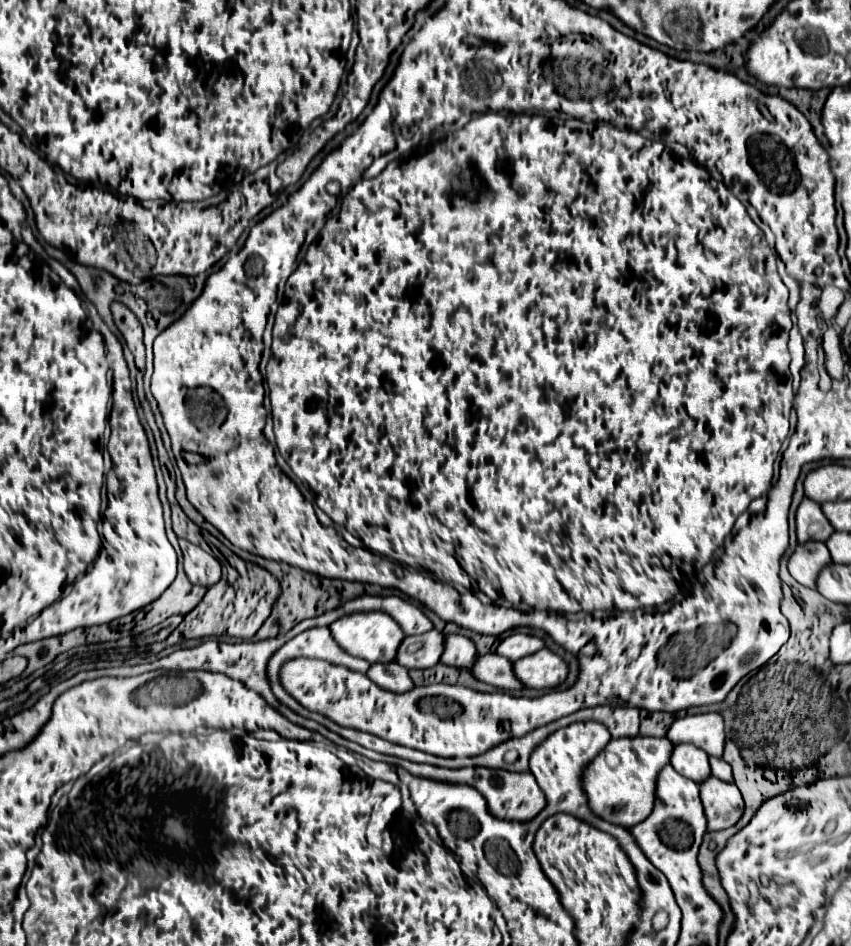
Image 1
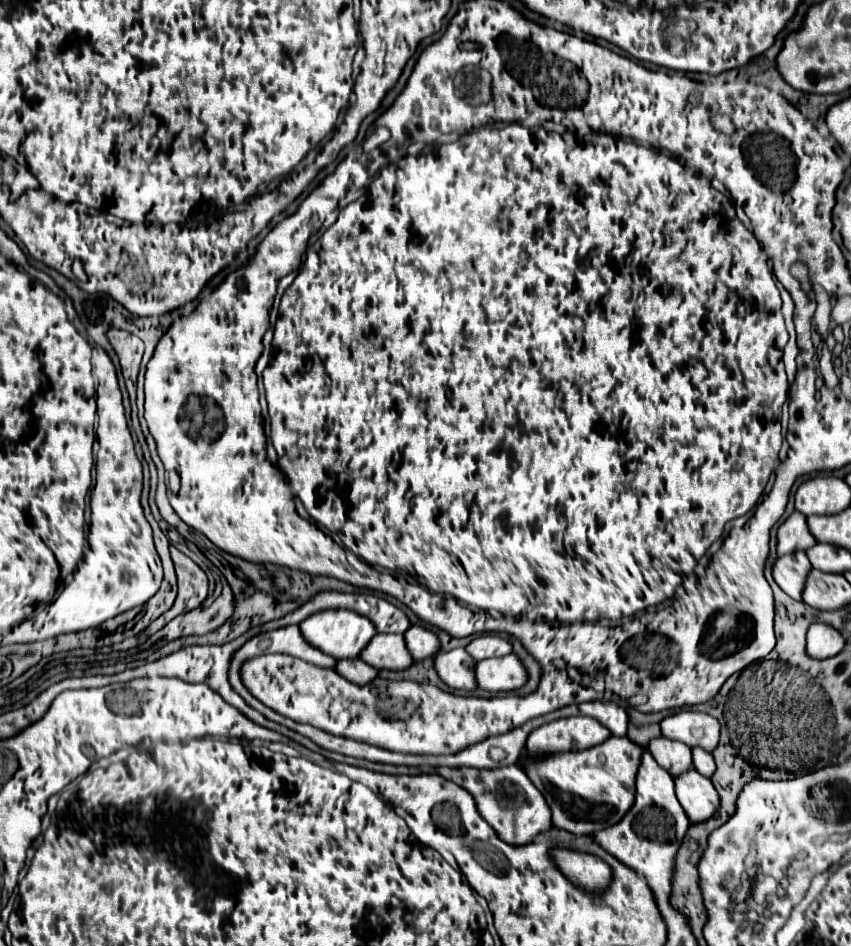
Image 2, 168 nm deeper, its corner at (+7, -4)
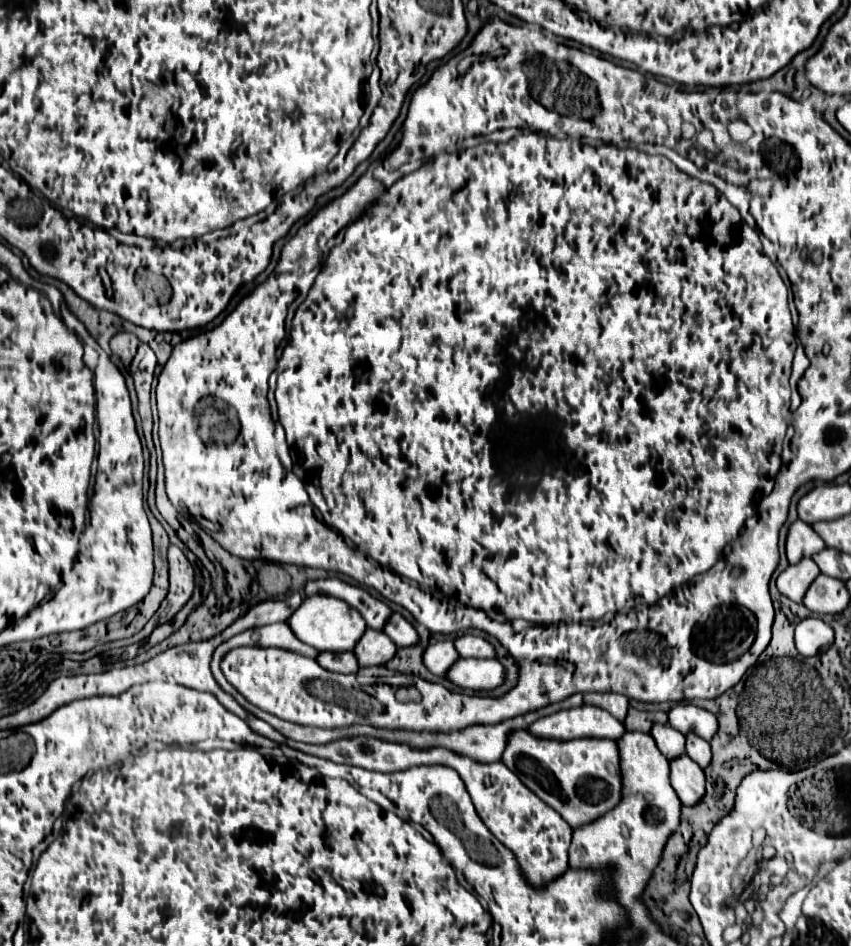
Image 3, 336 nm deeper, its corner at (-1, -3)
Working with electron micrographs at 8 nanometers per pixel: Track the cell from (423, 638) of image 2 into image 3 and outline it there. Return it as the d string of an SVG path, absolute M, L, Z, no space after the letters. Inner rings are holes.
M393 613L391 621L387 623L387 629L383 629L399 647L411 647L415 643L419 643L419 633L415 631L415 627L401 617L399 613Z

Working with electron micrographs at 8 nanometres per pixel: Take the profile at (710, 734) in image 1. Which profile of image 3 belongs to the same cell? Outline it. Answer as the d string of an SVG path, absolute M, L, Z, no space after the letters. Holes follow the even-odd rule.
M675 705L669 711L669 725L683 735L695 733L705 741L711 741L719 731L717 717L695 705Z

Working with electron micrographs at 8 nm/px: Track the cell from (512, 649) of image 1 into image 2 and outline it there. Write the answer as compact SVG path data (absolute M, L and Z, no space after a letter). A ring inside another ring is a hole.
M479 636L471 640L467 646L467 654L471 654L473 660L485 660L495 656L505 656L511 652L511 644L497 636Z

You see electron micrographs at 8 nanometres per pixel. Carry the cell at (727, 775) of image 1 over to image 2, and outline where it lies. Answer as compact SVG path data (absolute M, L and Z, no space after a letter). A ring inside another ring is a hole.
M695 746L691 748L691 754L693 754L693 766L699 774L711 778L711 774L715 772L715 762L713 762L713 756L709 752L705 752L703 748Z

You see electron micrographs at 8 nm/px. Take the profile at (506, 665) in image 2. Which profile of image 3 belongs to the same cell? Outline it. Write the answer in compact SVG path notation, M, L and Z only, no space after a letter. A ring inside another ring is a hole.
M459 659L447 679L473 691L491 691L505 681L505 667L497 659Z

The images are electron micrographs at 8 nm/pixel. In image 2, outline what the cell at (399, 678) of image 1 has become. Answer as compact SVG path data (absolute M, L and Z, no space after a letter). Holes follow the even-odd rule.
M343 658L343 660L337 660L335 664L335 670L347 678L349 682L355 682L355 684L367 684L371 682L375 676L377 676L377 670L367 666L363 660L355 658L355 660L349 660L349 658Z

